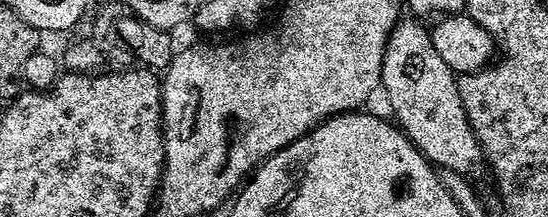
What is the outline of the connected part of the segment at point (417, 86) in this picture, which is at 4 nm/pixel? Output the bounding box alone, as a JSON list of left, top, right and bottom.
[380,20,483,176]

